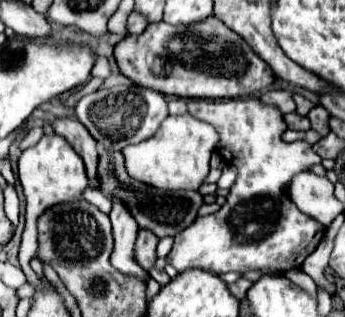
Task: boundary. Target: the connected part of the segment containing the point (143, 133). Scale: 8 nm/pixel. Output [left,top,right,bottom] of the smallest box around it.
[76,85,168,149]

